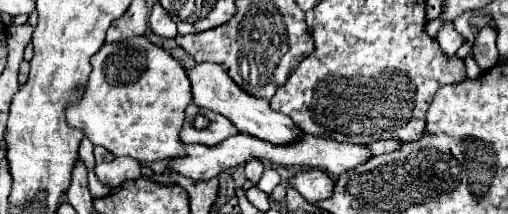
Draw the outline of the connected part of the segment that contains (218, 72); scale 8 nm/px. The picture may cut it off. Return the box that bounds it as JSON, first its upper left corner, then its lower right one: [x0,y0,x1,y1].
[189,63,303,145]

